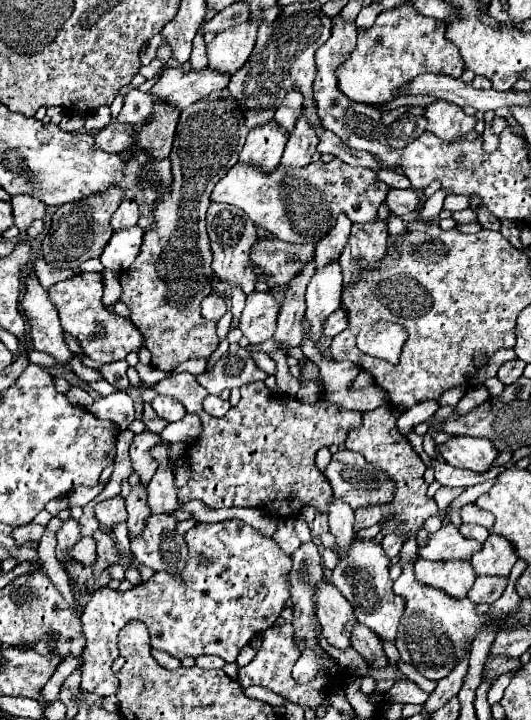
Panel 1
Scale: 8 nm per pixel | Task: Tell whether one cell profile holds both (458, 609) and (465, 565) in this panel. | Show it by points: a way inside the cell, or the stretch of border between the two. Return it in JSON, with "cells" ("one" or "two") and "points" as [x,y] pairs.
{"cells":"two","points":[[414,562],[416,579],[423,582],[423,584],[444,590],[449,596],[456,599],[467,597]]}

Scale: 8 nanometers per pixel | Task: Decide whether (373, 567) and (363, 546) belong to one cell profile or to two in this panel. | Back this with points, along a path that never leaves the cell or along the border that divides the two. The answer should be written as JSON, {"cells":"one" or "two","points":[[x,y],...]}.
{"cells":"one","points":[[372,557]]}

